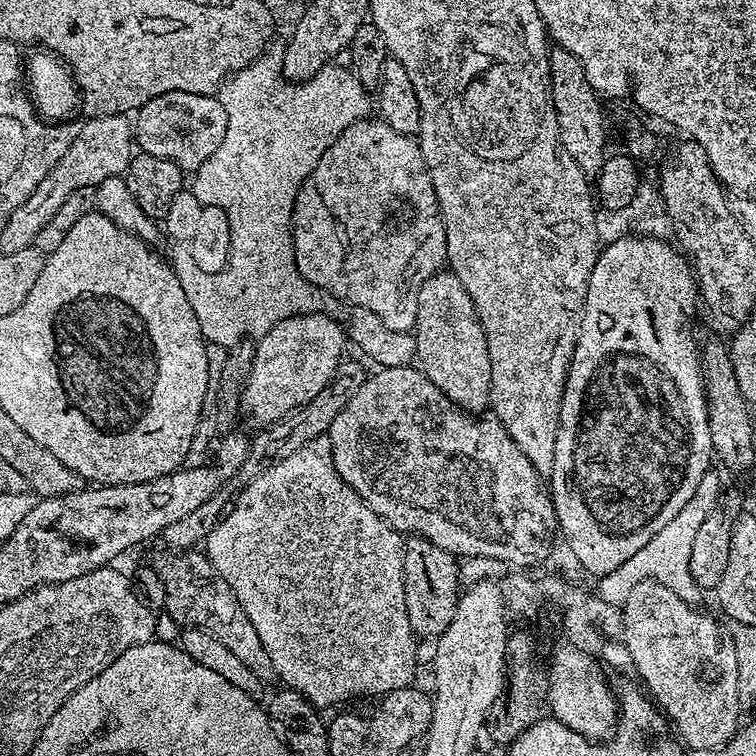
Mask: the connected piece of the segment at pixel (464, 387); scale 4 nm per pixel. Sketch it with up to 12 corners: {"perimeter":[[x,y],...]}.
{"perimeter":[[451,270],[422,286],[426,378],[465,412],[492,398],[490,350]]}

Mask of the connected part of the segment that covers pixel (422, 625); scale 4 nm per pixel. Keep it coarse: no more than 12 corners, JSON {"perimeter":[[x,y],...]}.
{"perimeter":[[425,536],[404,545],[406,614],[441,636],[462,593],[457,557]]}

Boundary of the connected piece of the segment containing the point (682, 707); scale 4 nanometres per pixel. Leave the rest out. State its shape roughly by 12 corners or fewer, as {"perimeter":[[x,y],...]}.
{"perimeter":[[651,578],[622,605],[635,675],[689,749],[742,724],[733,637]]}

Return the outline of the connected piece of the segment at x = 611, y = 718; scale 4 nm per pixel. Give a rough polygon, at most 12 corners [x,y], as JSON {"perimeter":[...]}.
{"perimeter":[[568,642],[547,661],[547,707],[587,740],[618,728],[595,655]]}

